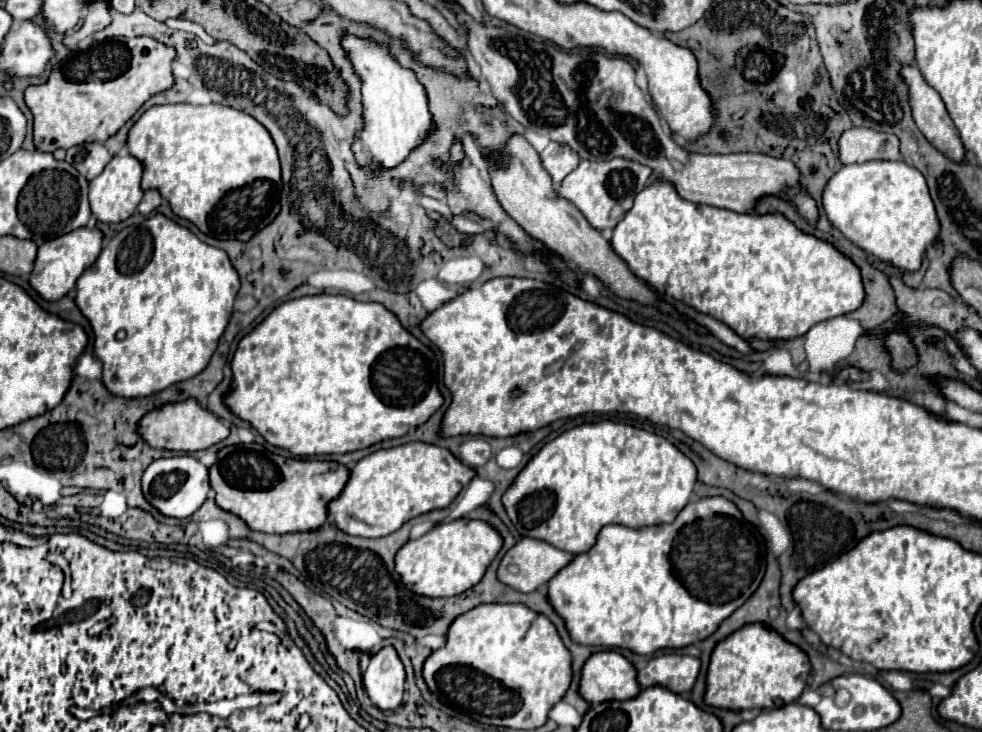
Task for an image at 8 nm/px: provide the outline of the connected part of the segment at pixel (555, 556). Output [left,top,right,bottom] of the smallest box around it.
[497,538,573,592]

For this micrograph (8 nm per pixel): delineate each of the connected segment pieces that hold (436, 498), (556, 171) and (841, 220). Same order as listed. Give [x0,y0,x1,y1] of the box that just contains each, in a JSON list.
[[327,442,473,538],[539,142,579,186],[823,160,941,272]]

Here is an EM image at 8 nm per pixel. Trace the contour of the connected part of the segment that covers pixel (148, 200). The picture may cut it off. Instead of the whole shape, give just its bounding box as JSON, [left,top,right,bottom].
[137,190,161,216]

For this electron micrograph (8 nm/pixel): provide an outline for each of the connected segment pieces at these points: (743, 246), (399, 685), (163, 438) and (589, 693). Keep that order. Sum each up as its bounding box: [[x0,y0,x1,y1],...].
[[611,182,863,340],[363,646,405,712],[137,400,229,452],[579,650,639,704]]

